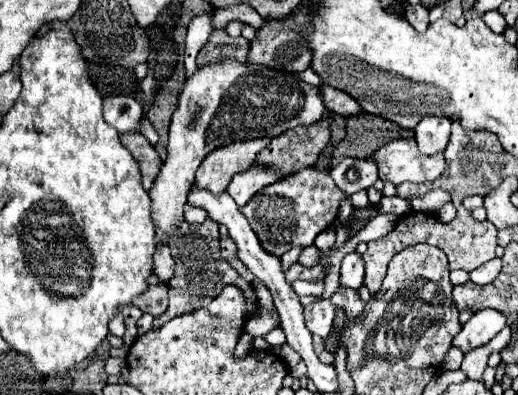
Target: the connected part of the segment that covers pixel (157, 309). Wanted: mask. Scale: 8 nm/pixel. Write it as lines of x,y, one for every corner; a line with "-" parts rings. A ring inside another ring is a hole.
152,285
148,291
134,297
132,305
142,309
144,313
158,317
168,307
168,287
166,285

